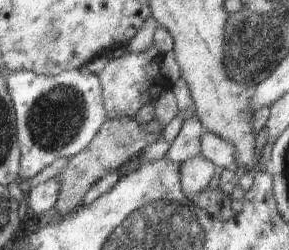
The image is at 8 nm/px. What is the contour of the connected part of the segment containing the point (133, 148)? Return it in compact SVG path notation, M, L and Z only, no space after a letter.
M125 117L106 120L89 146L85 147L78 155L69 158L65 169L54 177L61 185L55 209L65 217L74 213L83 204L87 191L97 181L109 173L117 172L132 157L141 156L149 145L158 141L161 129L163 127L156 120L143 125L136 120L126 120Z

